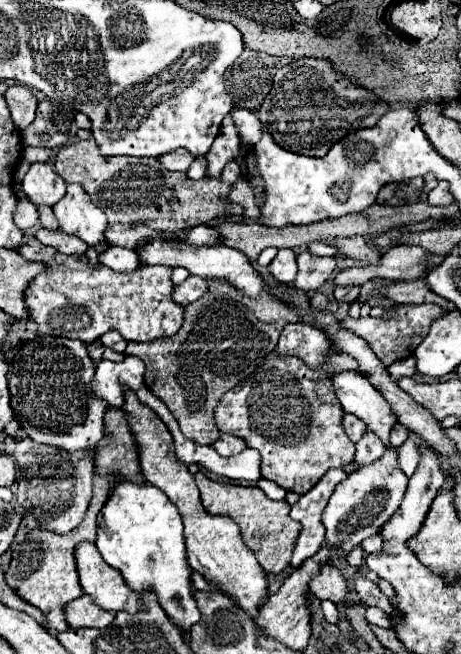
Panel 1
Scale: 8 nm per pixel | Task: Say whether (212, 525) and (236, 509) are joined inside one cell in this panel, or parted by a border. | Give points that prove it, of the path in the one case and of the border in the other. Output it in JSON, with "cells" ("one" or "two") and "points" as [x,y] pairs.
{"cells":"two","points":[[194,476],[204,508],[209,513],[215,515],[229,516],[238,524],[244,544],[254,552],[260,566],[266,572]]}

